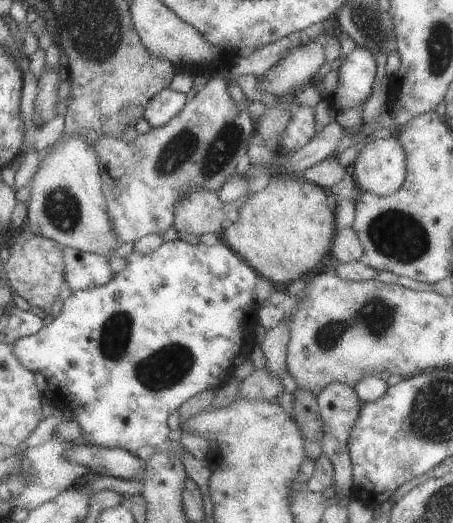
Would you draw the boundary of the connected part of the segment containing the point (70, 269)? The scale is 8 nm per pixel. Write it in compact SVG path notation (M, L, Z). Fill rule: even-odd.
M64 248L64 282L73 291L96 288L108 284L115 276L105 255L83 253Z

